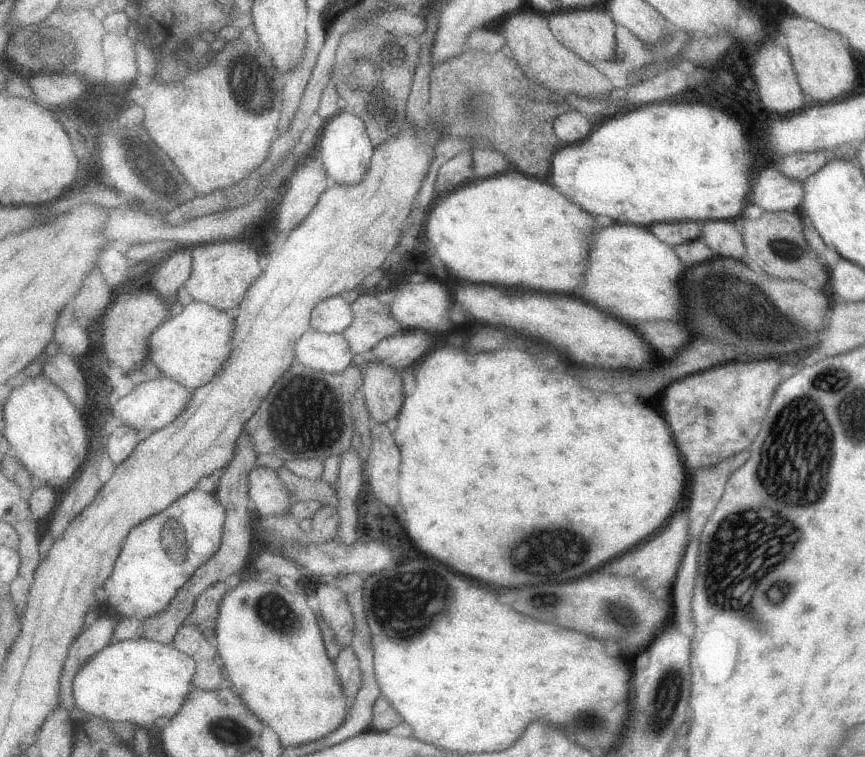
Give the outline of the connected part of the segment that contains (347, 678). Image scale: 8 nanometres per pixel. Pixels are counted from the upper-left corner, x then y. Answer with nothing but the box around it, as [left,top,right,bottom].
[337,646,365,704]

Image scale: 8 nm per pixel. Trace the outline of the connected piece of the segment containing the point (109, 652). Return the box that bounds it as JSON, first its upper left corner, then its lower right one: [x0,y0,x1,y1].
[75,640,197,732]

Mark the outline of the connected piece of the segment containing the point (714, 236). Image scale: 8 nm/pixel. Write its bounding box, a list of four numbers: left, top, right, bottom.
[703,220,751,266]

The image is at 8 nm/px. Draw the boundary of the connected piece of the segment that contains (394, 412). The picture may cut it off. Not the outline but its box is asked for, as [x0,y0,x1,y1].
[359,362,405,424]

